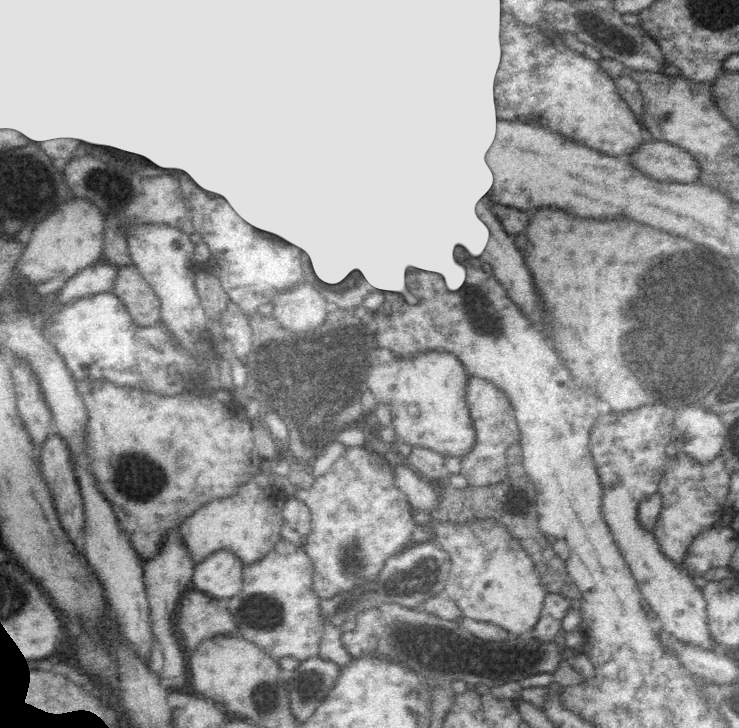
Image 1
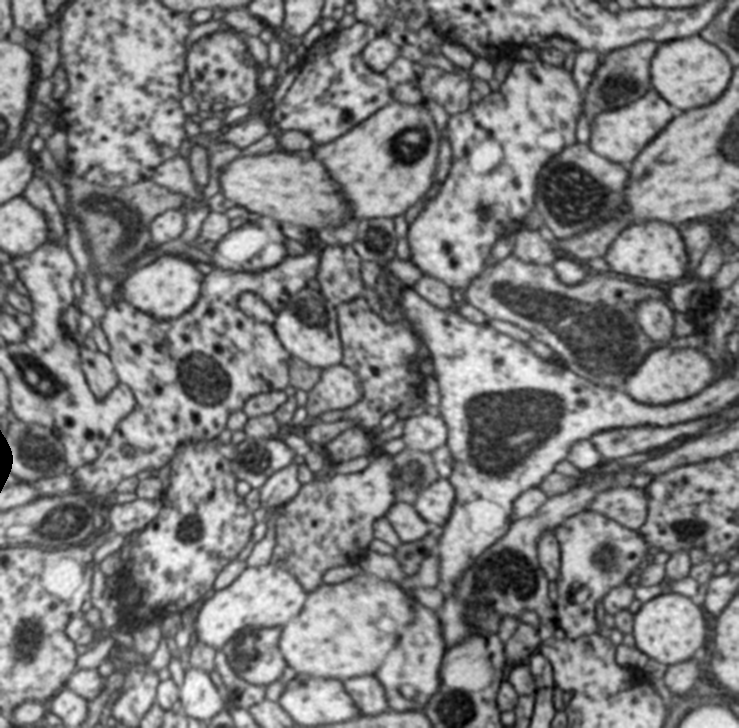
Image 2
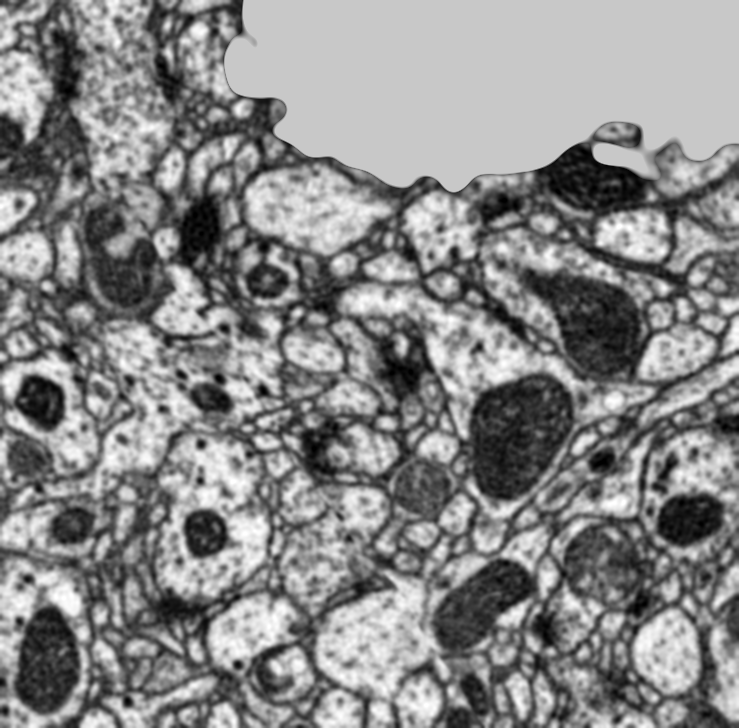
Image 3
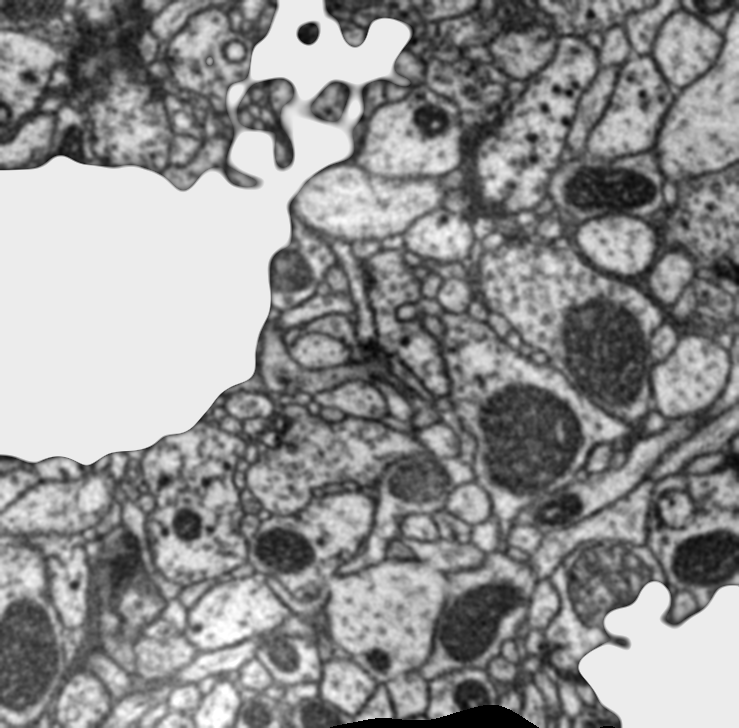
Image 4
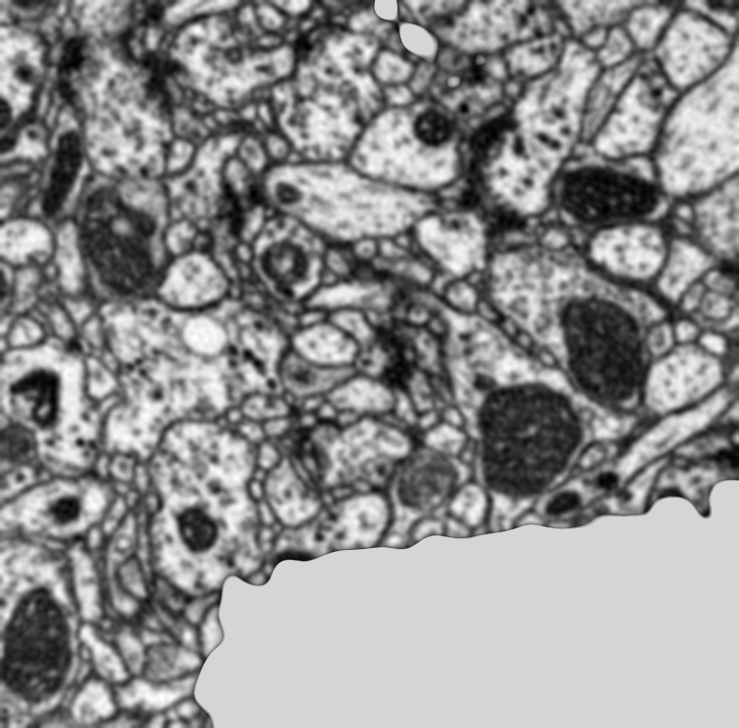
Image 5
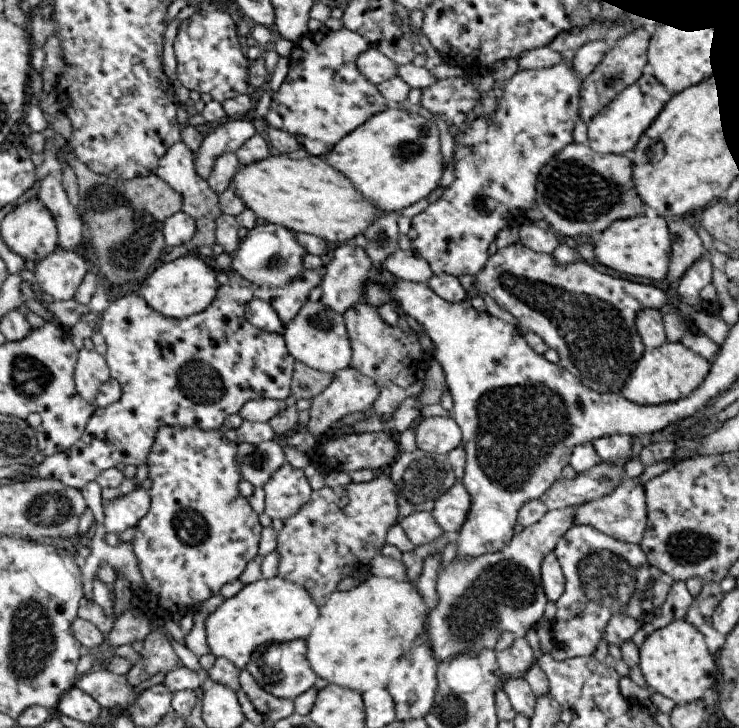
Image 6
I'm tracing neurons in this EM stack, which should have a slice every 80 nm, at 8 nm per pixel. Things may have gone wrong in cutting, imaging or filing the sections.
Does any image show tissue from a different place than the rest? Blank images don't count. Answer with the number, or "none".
1

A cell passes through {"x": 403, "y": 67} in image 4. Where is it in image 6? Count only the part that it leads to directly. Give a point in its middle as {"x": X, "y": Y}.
{"x": 378, "y": 68}

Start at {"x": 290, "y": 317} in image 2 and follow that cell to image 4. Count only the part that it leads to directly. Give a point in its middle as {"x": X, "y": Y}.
{"x": 316, "y": 352}

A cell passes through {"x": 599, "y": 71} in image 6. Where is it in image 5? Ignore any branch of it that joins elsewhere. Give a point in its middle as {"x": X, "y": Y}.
{"x": 611, "y": 85}

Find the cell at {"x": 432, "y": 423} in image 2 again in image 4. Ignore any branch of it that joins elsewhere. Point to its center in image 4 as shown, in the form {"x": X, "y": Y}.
{"x": 438, "y": 440}

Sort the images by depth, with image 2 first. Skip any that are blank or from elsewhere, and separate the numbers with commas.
2, 6, 3, 5, 4

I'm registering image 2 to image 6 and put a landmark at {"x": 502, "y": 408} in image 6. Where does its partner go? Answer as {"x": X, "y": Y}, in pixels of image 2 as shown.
{"x": 494, "y": 410}

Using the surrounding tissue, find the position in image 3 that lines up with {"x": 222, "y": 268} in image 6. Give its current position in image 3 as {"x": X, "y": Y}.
{"x": 208, "y": 282}

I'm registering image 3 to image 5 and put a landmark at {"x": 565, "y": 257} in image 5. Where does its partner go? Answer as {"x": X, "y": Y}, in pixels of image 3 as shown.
{"x": 563, "y": 241}

